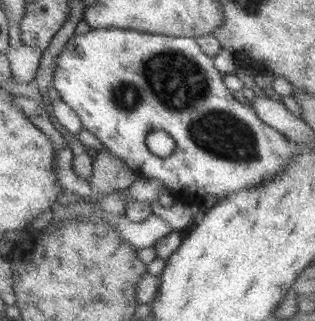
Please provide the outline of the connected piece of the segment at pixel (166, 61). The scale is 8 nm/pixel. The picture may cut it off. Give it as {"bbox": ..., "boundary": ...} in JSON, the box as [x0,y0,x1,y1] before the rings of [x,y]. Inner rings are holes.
{"bbox":[52,29,298,197],"boundary":[[[97,29],[89,30],[83,35],[74,34],[71,39],[67,41],[63,51],[56,57],[56,68],[52,74],[52,87],[59,93],[60,100],[70,107],[80,119],[82,126],[92,133],[105,147],[109,153],[114,157],[118,157],[131,169],[131,172],[136,175],[147,178],[159,180],[170,191],[193,191],[195,197],[205,197],[212,195],[213,197],[225,197],[230,193],[237,193],[244,189],[251,189],[262,181],[268,181],[274,177],[276,173],[283,172],[289,164],[291,159],[298,153],[296,143],[289,141],[283,137],[278,131],[271,129],[265,125],[253,111],[253,108],[247,104],[241,104],[236,101],[231,92],[223,86],[219,72],[213,68],[213,59],[207,57],[199,49],[195,39],[187,37],[169,37],[157,35],[155,33],[141,33],[141,31],[133,29]],[[163,130],[174,141],[174,148],[171,155],[159,158],[152,153],[149,153],[145,147],[145,136],[151,131]]]}

